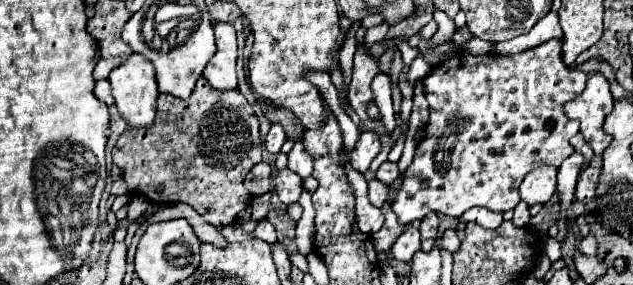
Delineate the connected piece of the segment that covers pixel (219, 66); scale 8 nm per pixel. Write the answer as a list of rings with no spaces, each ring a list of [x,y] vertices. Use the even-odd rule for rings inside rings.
[[[214,23],[214,33],[216,33],[218,51],[206,65],[204,77],[208,79],[208,83],[214,89],[230,91],[230,89],[238,87],[238,81],[236,81],[236,59],[238,59],[236,31],[230,23]]]

